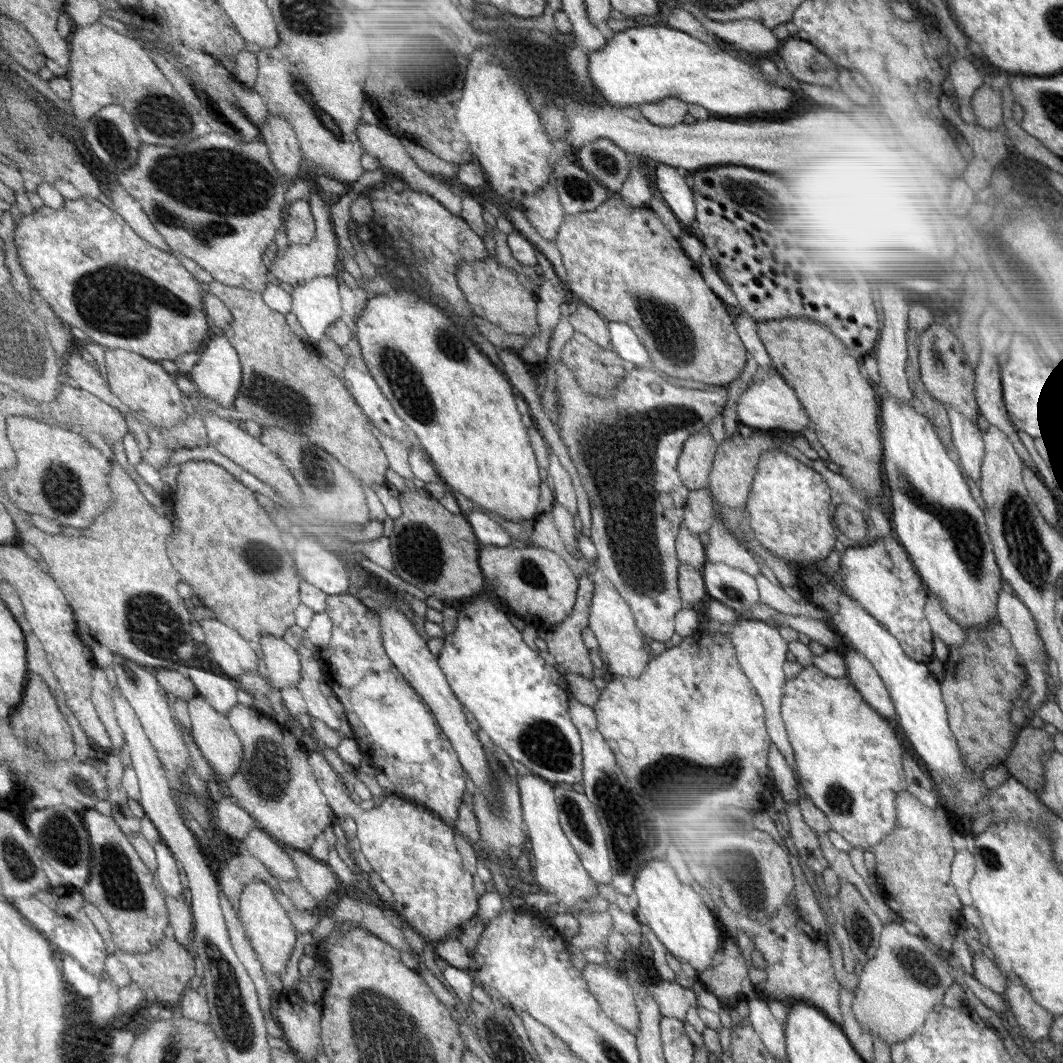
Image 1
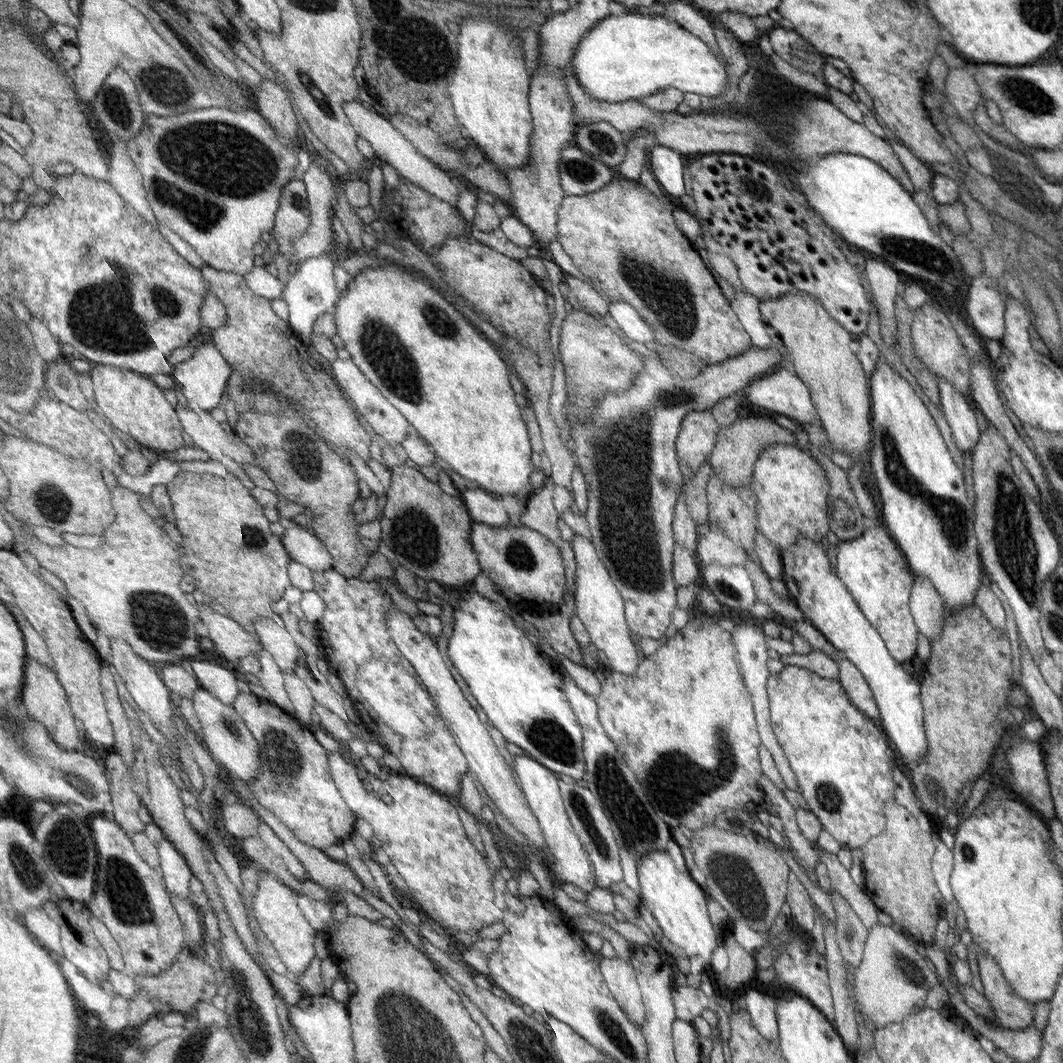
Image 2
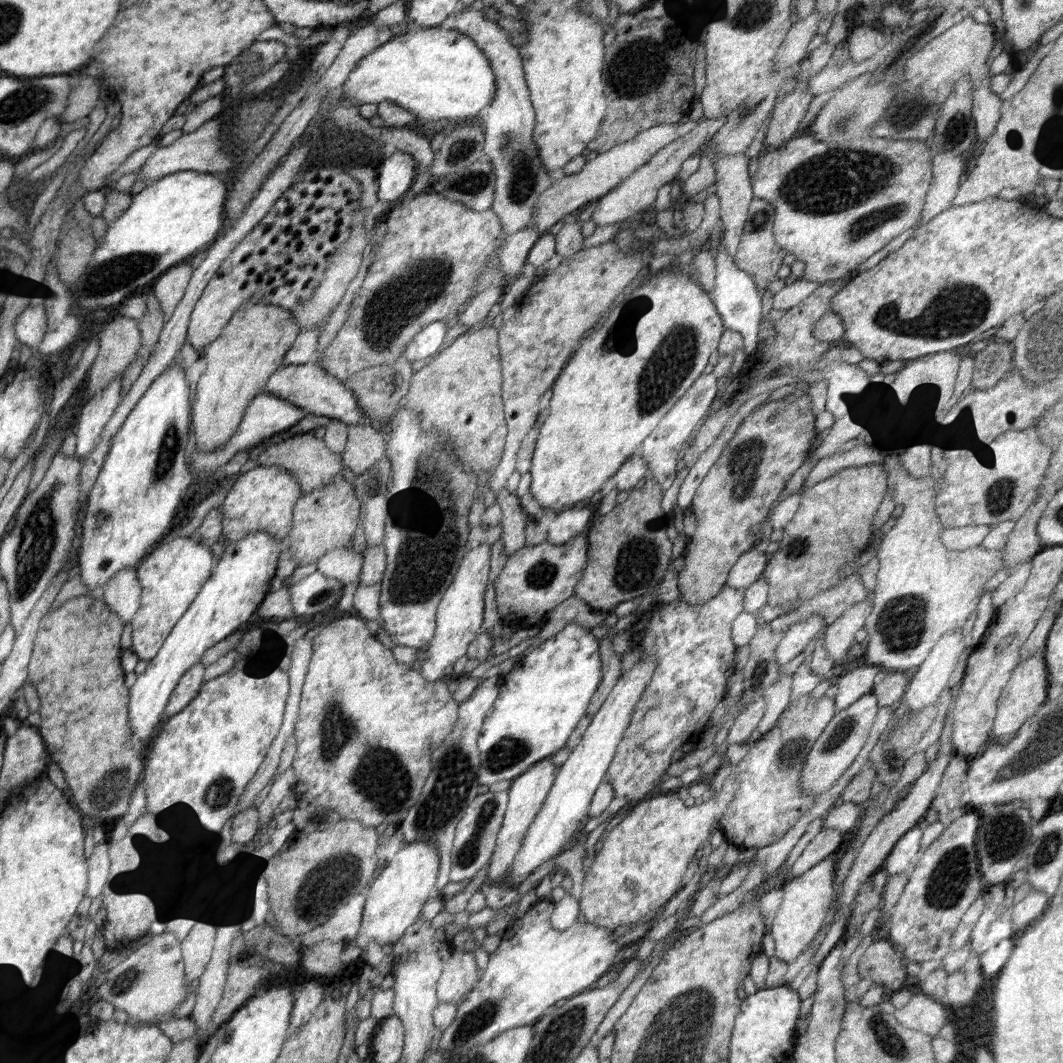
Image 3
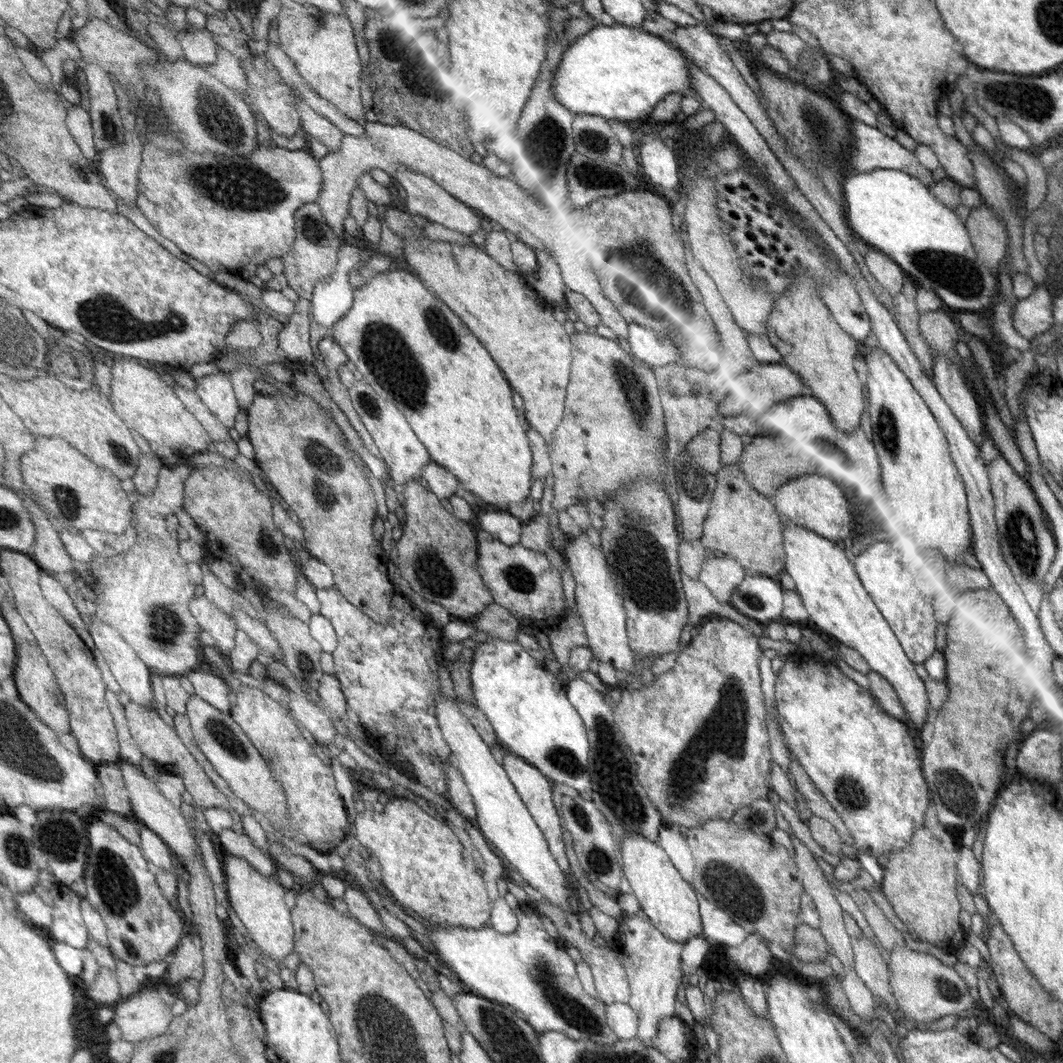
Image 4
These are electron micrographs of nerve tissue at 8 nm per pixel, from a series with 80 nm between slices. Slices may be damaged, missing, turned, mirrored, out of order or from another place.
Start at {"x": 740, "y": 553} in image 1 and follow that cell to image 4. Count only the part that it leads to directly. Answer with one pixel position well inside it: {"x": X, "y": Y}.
{"x": 722, "y": 575}

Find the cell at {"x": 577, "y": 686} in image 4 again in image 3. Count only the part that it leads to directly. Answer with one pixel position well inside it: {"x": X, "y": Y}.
{"x": 451, "y": 784}

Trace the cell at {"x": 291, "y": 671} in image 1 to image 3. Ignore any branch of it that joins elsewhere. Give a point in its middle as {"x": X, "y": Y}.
{"x": 796, "y": 637}

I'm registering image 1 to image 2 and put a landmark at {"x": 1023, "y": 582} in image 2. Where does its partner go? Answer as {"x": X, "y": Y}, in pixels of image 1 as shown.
{"x": 1036, "y": 583}

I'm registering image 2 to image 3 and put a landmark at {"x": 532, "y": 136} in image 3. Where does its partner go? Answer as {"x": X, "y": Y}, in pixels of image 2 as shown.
{"x": 525, "y": 122}

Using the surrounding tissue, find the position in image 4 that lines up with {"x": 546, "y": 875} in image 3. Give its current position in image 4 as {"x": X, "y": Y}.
{"x": 520, "y": 879}

